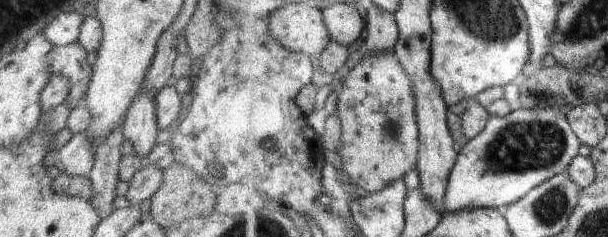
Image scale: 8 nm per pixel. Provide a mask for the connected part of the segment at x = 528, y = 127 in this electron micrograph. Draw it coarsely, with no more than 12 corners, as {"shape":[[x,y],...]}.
{"shape":[[564,108],[493,116],[460,147],[448,211],[505,210],[566,174]]}

